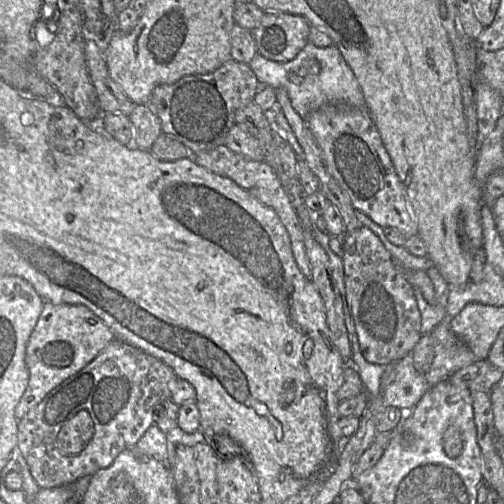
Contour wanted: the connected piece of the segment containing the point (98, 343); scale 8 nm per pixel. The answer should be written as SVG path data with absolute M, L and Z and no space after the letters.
M45 301L26 348L29 382L15 409L17 420L23 419L54 388L94 360L112 340L114 335L109 327L87 307Z

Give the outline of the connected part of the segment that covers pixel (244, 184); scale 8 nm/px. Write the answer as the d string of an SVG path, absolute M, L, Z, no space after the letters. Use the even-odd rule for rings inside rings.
M225 144L194 156L194 161L207 170L231 179L261 203L275 211L289 235L295 262L304 276L311 280L311 268L304 245L304 232L298 216L277 174L265 161L254 161L230 150Z

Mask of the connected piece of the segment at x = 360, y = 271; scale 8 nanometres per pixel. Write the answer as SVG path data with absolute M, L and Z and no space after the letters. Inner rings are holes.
M367 227L345 232L344 274L349 311L363 357L387 365L412 354L421 338L421 316L413 287L403 276L378 236Z

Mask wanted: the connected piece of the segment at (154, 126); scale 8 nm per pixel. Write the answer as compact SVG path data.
M148 103L136 105L128 117L134 126L134 145L139 149L150 150L163 133L159 117Z

